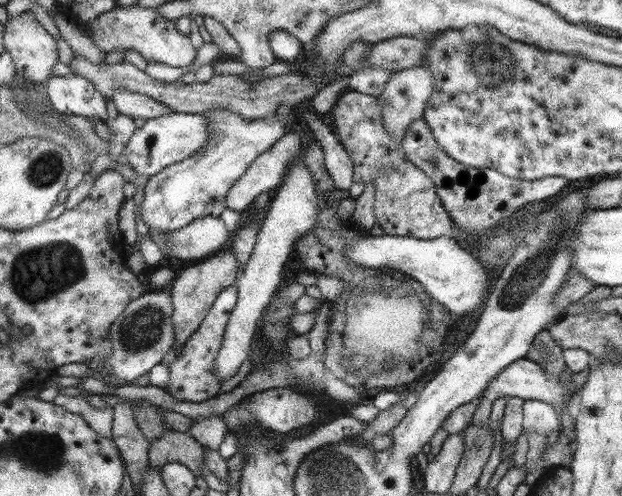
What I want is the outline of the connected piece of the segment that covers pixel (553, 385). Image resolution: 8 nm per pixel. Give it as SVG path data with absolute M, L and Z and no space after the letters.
M520 358L518 361L508 365L506 369L500 371L495 377L492 377L490 384L487 386L483 393L476 399L478 408L472 417L472 425L481 427L485 425L489 420L490 410L492 410L492 404L496 398L505 399L509 398L522 398L524 400L543 400L544 402L550 403L561 415L561 410L565 405L563 400L574 391L575 394L582 388L582 384L569 380L569 382L561 382L561 380L551 380L548 373L544 371L544 367L539 362L531 361L530 359Z

